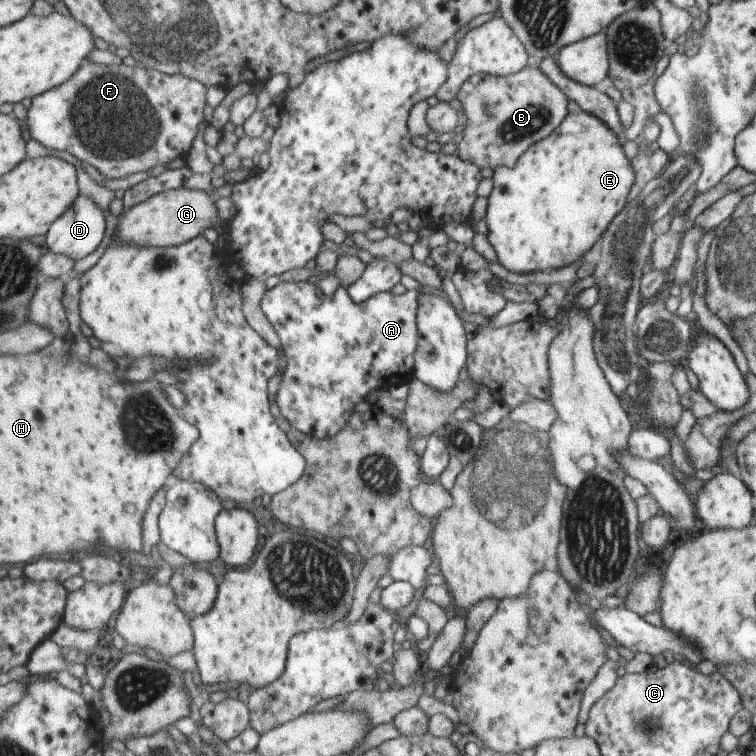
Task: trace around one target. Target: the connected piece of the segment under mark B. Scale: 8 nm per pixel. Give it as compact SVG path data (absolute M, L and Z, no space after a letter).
M536 63L530 64L527 69L508 77L483 73L474 74L468 78L463 89L459 91L458 100L465 113L463 118L465 124L461 124L457 131L462 133L462 142L456 146L454 155L484 169L493 170L496 166L513 168L522 155L536 142L555 133L563 124L564 118L568 116L568 110L566 110L568 100L564 96L564 91L560 90L560 87L556 86L551 79L548 79L548 75L544 74L544 71L540 70Z

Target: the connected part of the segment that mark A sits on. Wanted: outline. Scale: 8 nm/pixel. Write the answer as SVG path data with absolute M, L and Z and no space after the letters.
M308 280L291 283L280 281L276 286L266 291L266 294L264 294L261 300L261 309L272 323L274 330L278 333L281 345L283 346L282 354L286 355L287 360L286 369L282 370L283 380L275 395L276 404L278 404L278 408L280 408L280 414L288 420L293 428L304 434L311 434L317 439L335 437L336 434L344 430L350 418L354 416L352 414L354 406L356 406L360 400L364 400L372 390L376 390L376 388L389 389L391 386L398 386L398 384L407 384L415 378L413 367L415 366L415 354L416 349L418 348L419 335L417 327L418 297L419 292L416 289L407 290L400 295L394 295L390 291L384 291L383 293L376 294L374 297L370 297L363 303L357 303L352 300L348 290L342 285L336 289L333 296L328 296L322 293L320 287L318 287L316 283L310 283Z

